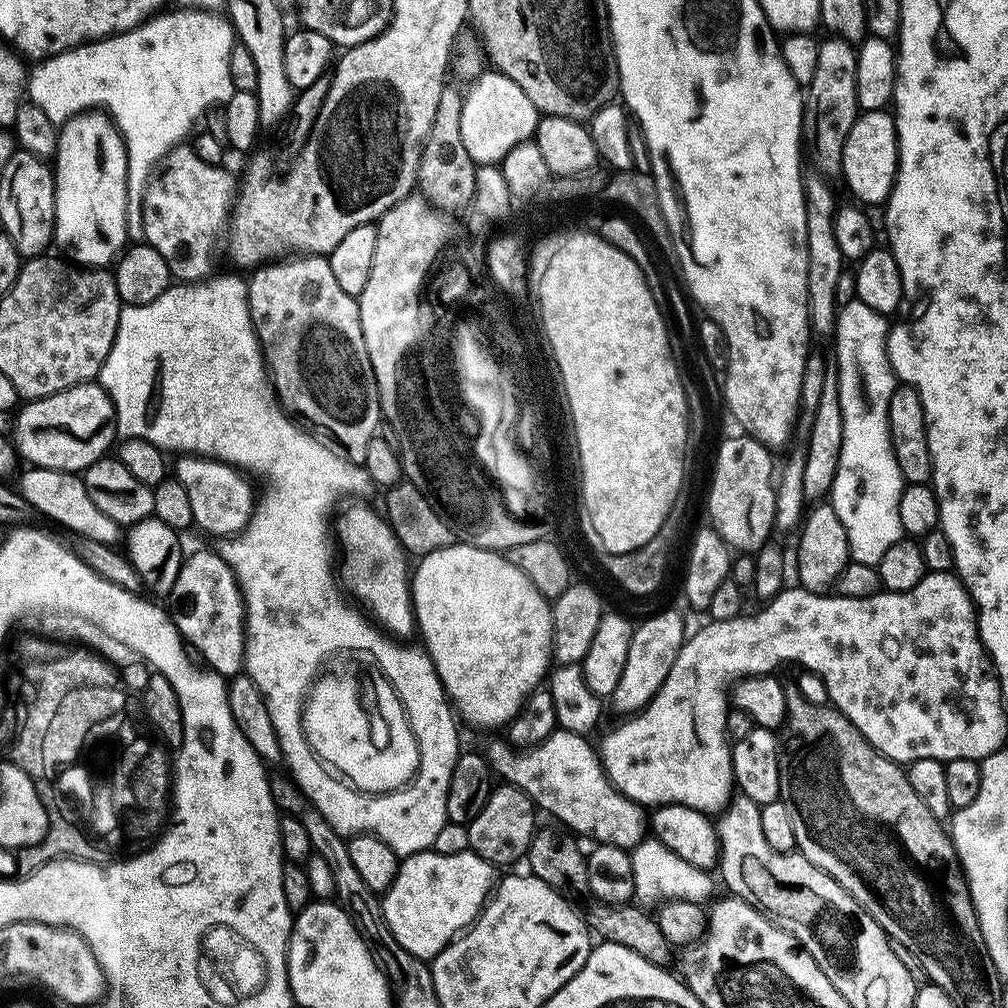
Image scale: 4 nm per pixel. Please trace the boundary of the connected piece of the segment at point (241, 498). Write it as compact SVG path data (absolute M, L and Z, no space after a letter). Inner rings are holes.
M187 454L181 455L177 460L180 461L176 464L174 476L182 482L182 486L186 486L186 494L190 497L190 510L194 510L193 525L197 529L200 527L202 531L209 532L212 536L220 536L219 538L231 538L237 535L248 523L254 507L254 494L248 490L249 481L231 464L222 464L218 460L206 460Z

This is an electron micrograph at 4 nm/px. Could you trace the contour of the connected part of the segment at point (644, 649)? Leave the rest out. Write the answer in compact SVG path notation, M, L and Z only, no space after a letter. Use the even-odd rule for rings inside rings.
M660 612L637 623L632 633L630 654L626 654L626 670L622 670L622 678L618 678L618 686L614 686L610 697L613 710L635 714L651 702L662 682L666 682L666 674L670 674L670 666L674 666L685 639L684 620L676 612Z

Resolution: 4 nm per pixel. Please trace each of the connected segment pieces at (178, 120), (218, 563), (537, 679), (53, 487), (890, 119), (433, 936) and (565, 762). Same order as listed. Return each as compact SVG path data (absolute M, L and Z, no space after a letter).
M179 10L180 12L172 12L169 16L165 14L157 15L155 18L149 19L140 25L139 28L132 28L128 32L122 32L115 36L109 36L105 39L86 44L80 44L76 48L70 48L66 52L60 52L57 56L49 56L41 59L36 69L31 69L30 75L26 80L26 96L31 103L39 106L42 114L46 114L46 118L50 118L50 122L57 126L62 126L68 121L69 116L76 116L85 110L106 110L108 115L116 122L120 134L124 138L124 145L128 147L128 166L129 169L148 168L152 163L163 161L164 157L172 151L173 148L185 143L184 135L191 130L196 124L196 119L203 117L209 110L215 109L217 106L223 106L228 103L228 99L233 94L232 83L230 82L230 50L234 43L232 37L232 28L227 24L227 19L222 20L221 15L215 14L213 11L195 11L195 10Z
M219 551L196 552L189 560L187 557L166 600L172 603L170 615L176 628L193 649L200 651L199 659L207 667L225 678L237 675L245 667L246 605L234 574Z
M453 542L449 548L434 550L430 554L419 557L417 564L420 565L417 568L415 565L410 576L414 620L418 628L420 624L420 632L424 635L423 647L431 658L432 665L436 667L438 678L442 682L444 691L448 693L453 709L463 723L465 720L466 723L473 724L476 728L496 728L499 724L507 725L524 707L525 700L545 683L546 677L549 675L550 665L554 660L552 654L552 604L534 586L534 582L530 582L530 578L526 578L526 574L522 574L522 570L518 570L518 566L509 562L507 555L491 552L488 548L475 548L469 544Z
M33 467L27 470L28 472L24 473L20 480L18 490L39 515L42 513L56 523L76 532L75 535L86 536L91 541L96 541L99 544L115 545L117 543L116 540L118 532L120 532L120 526L113 519L108 518L106 514L102 514L98 510L97 504L90 498L89 492L85 490L83 481L77 475L54 471L50 468Z
M861 111L850 130L850 138L844 147L843 179L848 179L848 188L861 200L861 205L881 204L892 194L892 185L896 182L896 170L900 163L900 142L896 139L896 117L891 111Z
M431 850L403 857L398 874L382 896L384 921L410 954L431 961L480 915L497 883L497 869L471 850L438 854Z
M557 730L541 744L525 751L528 753L517 760L512 750L513 745L508 742L490 745L486 759L501 781L511 782L521 788L541 813L549 812L554 819L565 824L565 829L573 828L568 830L593 836L593 841L602 844L613 844L631 850L645 839L645 809L608 781L608 773L604 770L597 749L591 748L584 740L587 739L579 732Z

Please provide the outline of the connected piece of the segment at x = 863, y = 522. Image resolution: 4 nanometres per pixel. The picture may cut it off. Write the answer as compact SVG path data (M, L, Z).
M855 298L839 309L834 337L836 336L836 377L840 383L840 405L842 406L842 450L836 477L832 483L830 503L848 539L848 554L855 563L879 565L882 554L894 546L905 535L902 522L898 518L898 502L906 483L898 470L896 455L892 449L892 439L888 433L888 407L890 394L898 387L892 363L888 357L888 334L890 324L880 313L870 310Z

